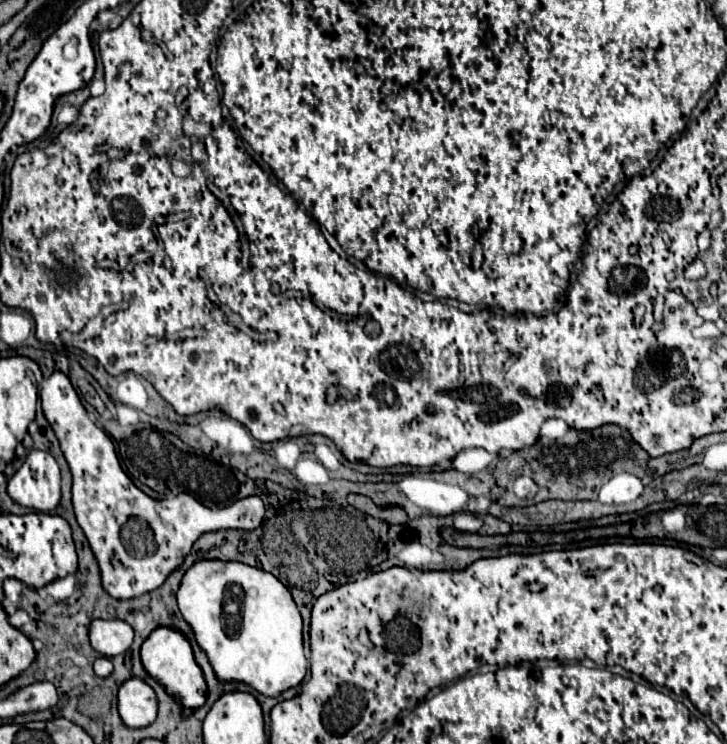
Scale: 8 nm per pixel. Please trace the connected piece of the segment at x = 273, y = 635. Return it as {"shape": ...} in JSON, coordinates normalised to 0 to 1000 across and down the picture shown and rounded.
{"shape":[[[276,751],[265,757],[252,773],[243,794],[243,810],[249,827],[265,843],[271,864],[285,878],[301,913],[334,915],[370,937],[381,937],[392,926],[406,923],[417,915],[422,905],[422,886],[417,875],[414,824],[398,792],[378,773],[329,754]]]}

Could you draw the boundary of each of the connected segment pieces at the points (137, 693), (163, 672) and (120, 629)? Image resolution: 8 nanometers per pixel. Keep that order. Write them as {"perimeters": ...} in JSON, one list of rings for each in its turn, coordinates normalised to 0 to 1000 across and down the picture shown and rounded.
{"perimeters":[[[[177,910],[164,923],[164,961],[175,977],[208,974],[216,961],[216,934],[210,923],[191,910]]],[[[216,843],[194,867],[194,886],[197,886],[197,897],[202,899],[202,905],[208,910],[213,910],[230,931],[241,934],[246,940],[246,945],[252,948],[252,958],[260,961],[260,956],[276,950],[282,945],[282,934],[285,934],[285,921],[279,913],[279,902],[271,894],[268,883],[265,883],[265,872],[260,859],[238,843]]],[[[131,832],[122,840],[122,859],[131,875],[154,884],[179,871],[184,860],[184,847],[166,832]]]]}

